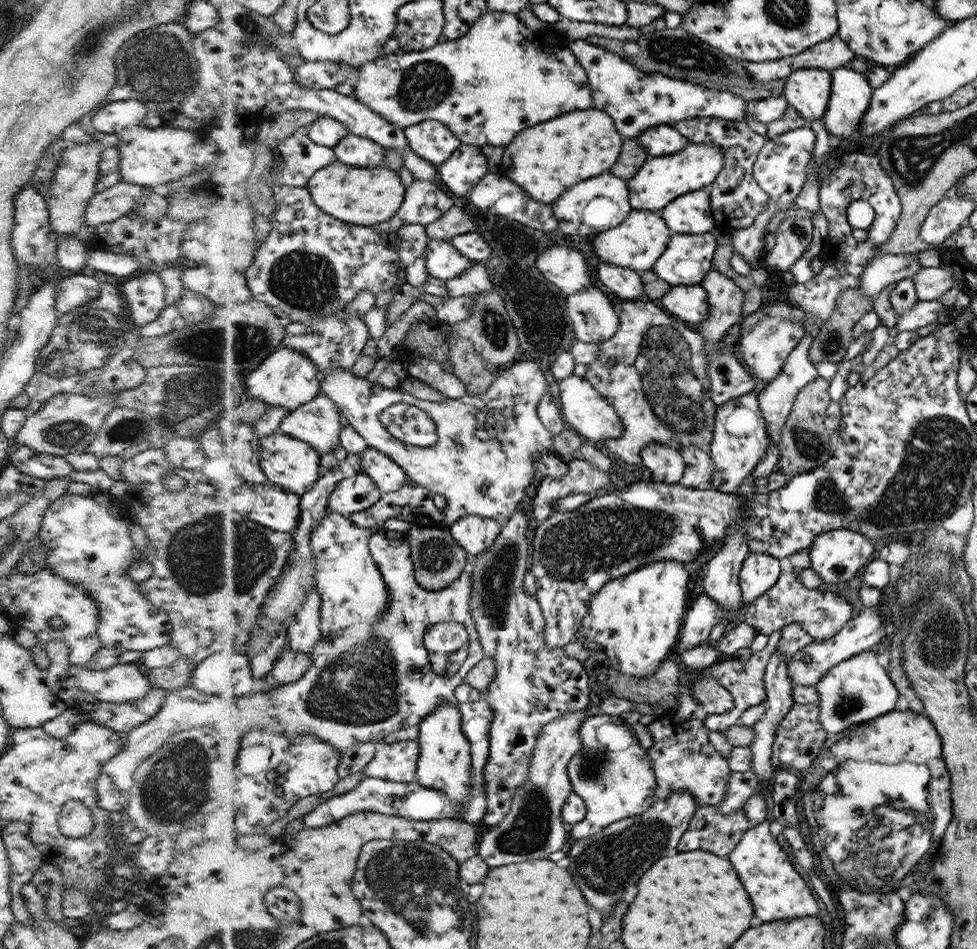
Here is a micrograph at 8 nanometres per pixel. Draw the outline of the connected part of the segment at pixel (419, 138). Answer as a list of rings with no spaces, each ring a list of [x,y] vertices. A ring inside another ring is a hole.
[[[437,120],[406,129],[410,146],[424,159],[441,166],[463,145],[463,140],[447,125]]]

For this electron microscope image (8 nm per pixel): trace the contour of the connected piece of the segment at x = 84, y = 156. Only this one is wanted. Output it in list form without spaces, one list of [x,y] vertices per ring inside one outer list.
[[[97,142],[69,144],[62,152],[62,160],[56,169],[52,180],[52,189],[46,198],[48,206],[48,220],[52,224],[52,230],[58,235],[73,233],[78,240],[92,238],[96,226],[88,226],[84,222],[86,207],[90,199],[96,193],[96,183],[100,175],[100,158],[103,147]]]

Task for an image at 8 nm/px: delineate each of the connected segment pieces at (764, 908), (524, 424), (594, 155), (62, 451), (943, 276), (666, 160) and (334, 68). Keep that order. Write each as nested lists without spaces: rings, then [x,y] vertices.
[[[770,819],[751,828],[740,839],[731,855],[727,856],[732,860],[732,864],[736,864],[740,880],[744,880],[744,888],[752,892],[752,904],[756,904],[756,926],[776,920],[816,917],[818,906],[816,898],[812,896],[812,890],[796,872],[790,858],[782,852],[782,846],[774,840],[768,826]]]
[[[519,360],[497,370],[495,380],[483,394],[469,394],[462,399],[448,398],[446,402],[428,402],[400,388],[384,387],[374,380],[357,376],[353,370],[345,370],[343,366],[333,370],[323,376],[322,394],[339,405],[350,424],[367,439],[370,447],[384,452],[405,468],[411,482],[447,498],[450,505],[446,513],[448,526],[466,516],[506,522],[518,509],[520,500],[526,496],[530,480],[537,473],[534,462],[538,462],[543,454],[554,454],[553,435],[538,418],[538,404],[548,384],[534,360]]]
[[[595,107],[564,113],[555,119],[526,127],[520,136],[515,136],[504,149],[501,172],[524,188],[536,202],[550,204],[580,180],[598,176],[612,168],[625,139],[616,130],[612,117]]]
[[[121,392],[111,393],[106,397],[97,397],[96,399],[80,396],[80,394],[75,393],[62,393],[60,395],[55,395],[51,400],[46,402],[43,408],[40,408],[34,415],[26,418],[22,428],[15,433],[15,438],[10,441],[12,447],[26,446],[36,453],[62,457],[71,453],[82,453],[96,437],[97,431],[104,424],[106,416],[117,408],[115,401],[119,394],[121,394]]]
[[[941,266],[922,267],[911,279],[920,301],[934,301],[956,285],[952,272]]]
[[[688,143],[688,146],[684,147],[681,151],[671,155],[648,157],[643,166],[636,172],[636,175],[628,179],[628,184],[631,190],[631,203],[632,208],[636,210],[645,211],[657,211],[661,212],[668,203],[672,200],[678,199],[679,196],[686,194],[687,192],[694,192],[700,190],[702,187],[708,187],[715,182],[715,179],[719,177],[724,164],[724,149],[720,146],[716,146],[716,143]]]
[[[307,61],[306,64],[296,68],[296,77],[302,85],[314,87],[314,89],[334,89],[340,84],[346,84],[350,76],[360,68],[352,65],[342,65],[338,61]]]

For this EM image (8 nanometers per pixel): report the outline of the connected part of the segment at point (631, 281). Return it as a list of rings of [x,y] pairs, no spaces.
[[[602,261],[598,266],[597,280],[600,280],[601,286],[610,288],[620,299],[632,300],[644,297],[640,275],[632,269]]]

